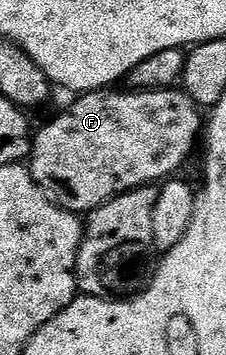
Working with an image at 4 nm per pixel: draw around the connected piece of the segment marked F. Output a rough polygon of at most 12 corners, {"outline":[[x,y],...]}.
{"outline":[[184,90],[86,91],[31,139],[64,211],[160,184],[203,115]]}

